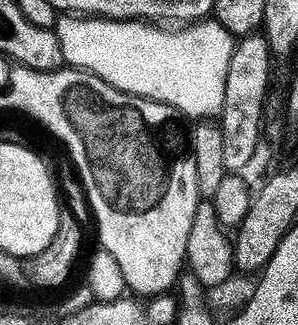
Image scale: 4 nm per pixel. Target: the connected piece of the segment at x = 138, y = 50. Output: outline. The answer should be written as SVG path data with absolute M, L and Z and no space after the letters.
M61 17L57 20L55 30L59 45L63 49L63 57L70 68L89 71L125 94L171 105L190 120L209 121L220 116L235 37L230 31L223 29L223 25L217 22L216 18L210 17L180 29L166 29L161 25L124 19Z

